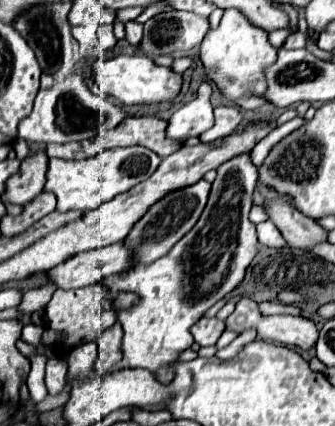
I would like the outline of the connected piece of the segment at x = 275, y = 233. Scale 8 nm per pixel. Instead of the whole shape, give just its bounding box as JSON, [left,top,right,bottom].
[256,221,286,247]

